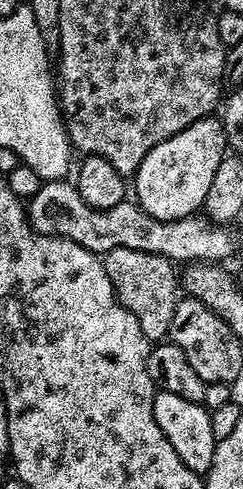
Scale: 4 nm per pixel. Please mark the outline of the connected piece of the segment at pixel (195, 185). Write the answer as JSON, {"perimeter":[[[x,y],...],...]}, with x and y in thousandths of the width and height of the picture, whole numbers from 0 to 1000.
{"perimeter":[[[885,239],[815,243],[745,272],[663,288],[663,297],[634,301],[597,329],[580,329],[547,360],[551,405],[597,436],[663,452],[790,446],[831,425],[893,337],[909,337],[934,307],[914,249]]]}

